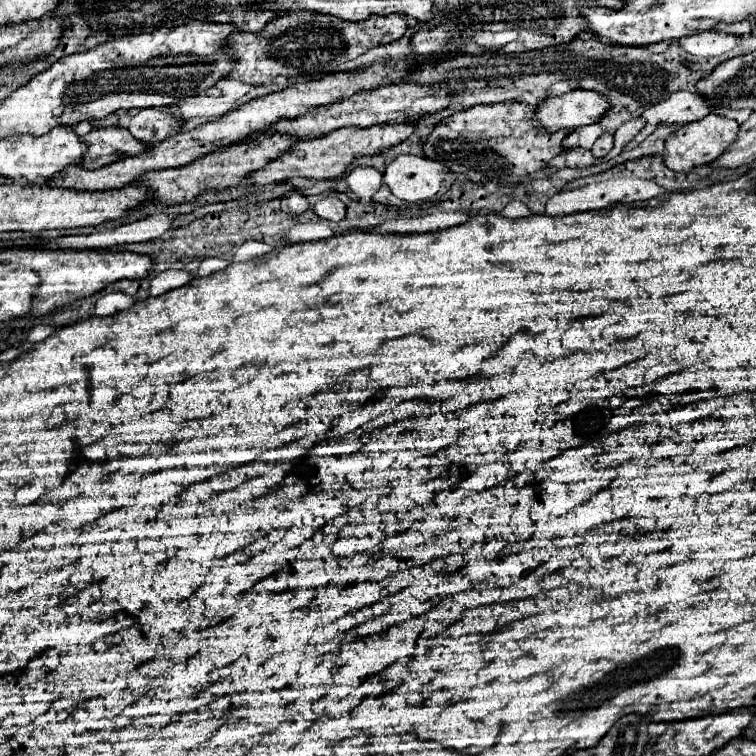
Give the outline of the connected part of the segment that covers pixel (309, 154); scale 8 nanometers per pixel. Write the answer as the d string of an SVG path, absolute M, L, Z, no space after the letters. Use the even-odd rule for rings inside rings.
M410 121L406 123L390 123L390 125L372 125L366 129L360 127L348 127L348 129L338 129L332 131L330 135L318 137L318 139L304 139L298 141L288 155L280 155L280 159L274 159L268 163L264 169L256 171L256 175L248 177L248 183L254 185L274 185L274 183L284 183L294 177L310 177L310 179L338 179L346 173L348 165L356 157L368 157L368 155L378 155L402 141L406 141L414 131L414 125Z

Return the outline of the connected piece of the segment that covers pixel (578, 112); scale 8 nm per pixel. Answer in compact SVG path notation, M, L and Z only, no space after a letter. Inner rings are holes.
M576 89L564 95L548 97L544 105L538 105L536 119L550 133L558 129L578 129L598 123L610 109L610 101L596 91Z

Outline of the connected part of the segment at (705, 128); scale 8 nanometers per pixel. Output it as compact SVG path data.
M710 113L708 117L694 121L694 123L686 123L682 125L678 131L674 131L668 139L666 139L666 153L664 153L664 163L672 169L672 171L690 171L698 165L704 163L712 163L714 159L718 159L722 155L722 151L734 143L738 135L738 123L730 121L726 117L714 115Z

